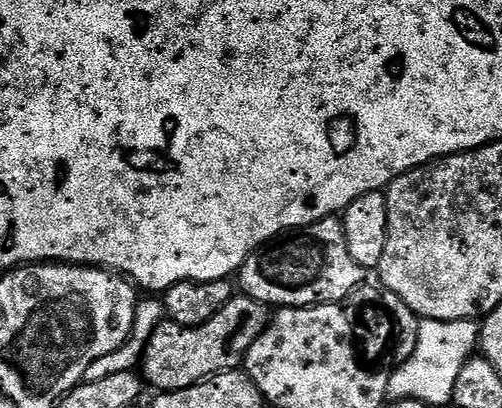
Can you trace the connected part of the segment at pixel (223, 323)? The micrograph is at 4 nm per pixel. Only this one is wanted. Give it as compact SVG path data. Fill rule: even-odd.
M234 296L217 312L206 324L201 326L179 326L176 322L167 320L148 338L144 346L144 370L142 377L153 391L167 392L170 390L185 390L191 386L197 386L205 382L207 378L213 378L216 374L227 374L230 370L240 370L244 364L244 358L250 352L250 344L262 336L262 332L268 327L270 321L269 307L262 305L258 300L247 296Z

